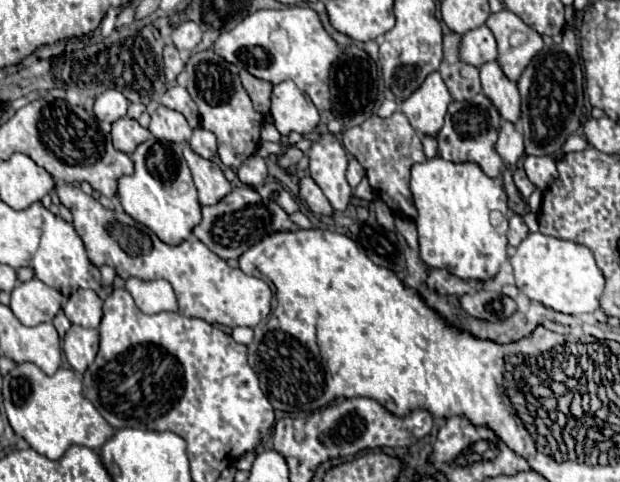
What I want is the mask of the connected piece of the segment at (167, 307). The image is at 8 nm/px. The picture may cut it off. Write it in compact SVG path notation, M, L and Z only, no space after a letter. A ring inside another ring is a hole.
M131 277L125 283L125 289L131 293L135 305L143 313L161 313L161 311L177 311L177 301L173 289L167 281L141 281Z

